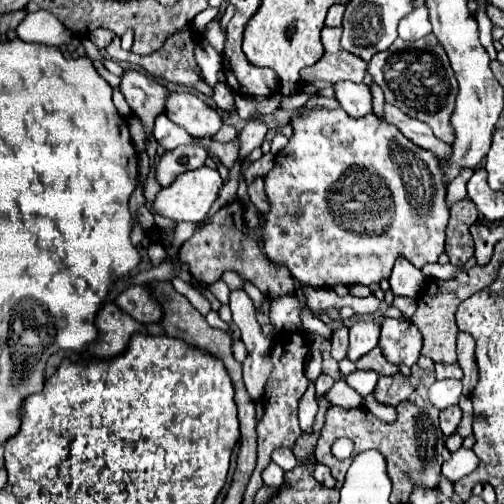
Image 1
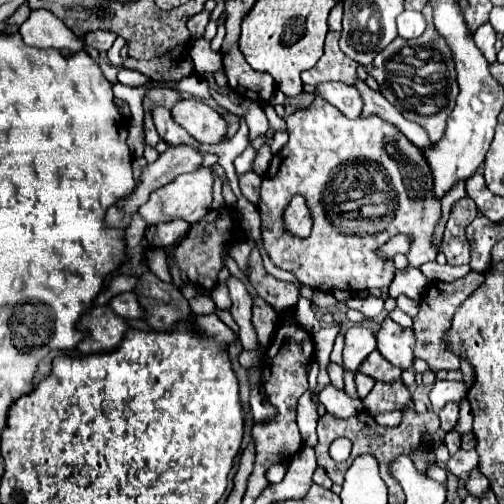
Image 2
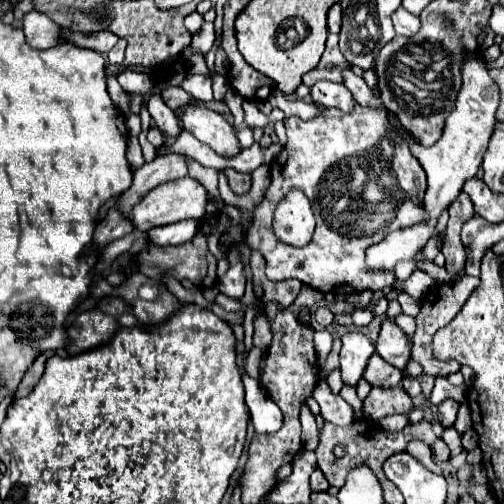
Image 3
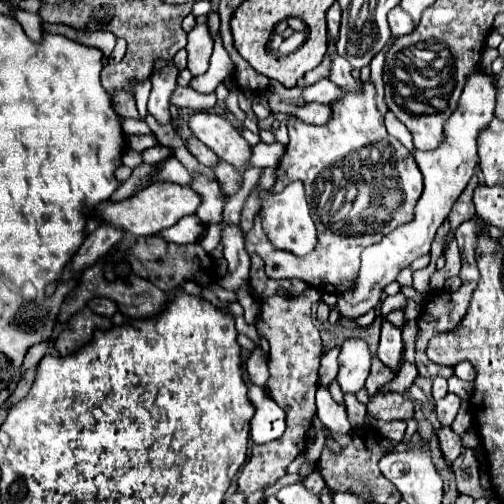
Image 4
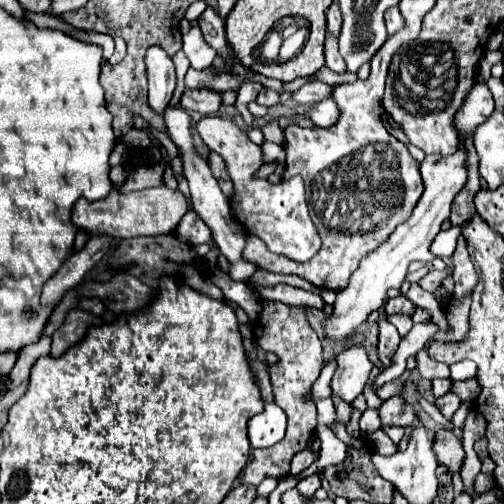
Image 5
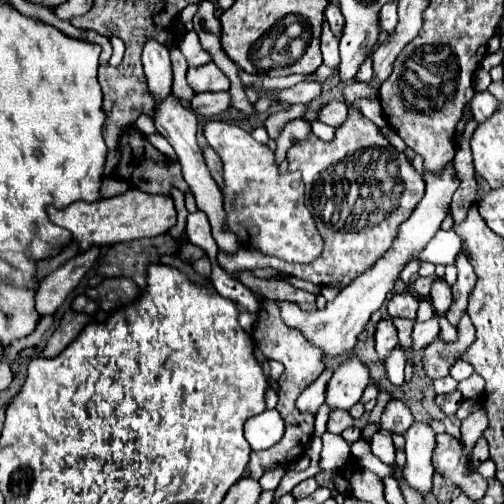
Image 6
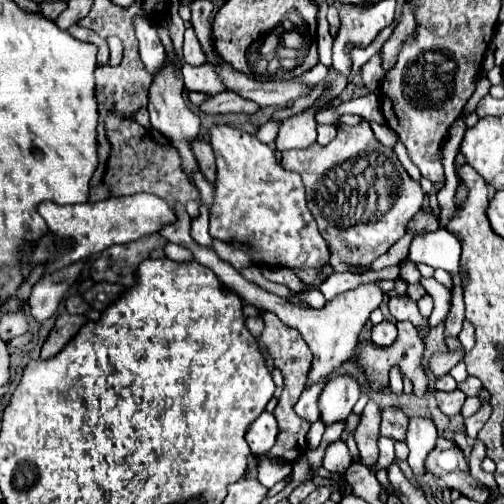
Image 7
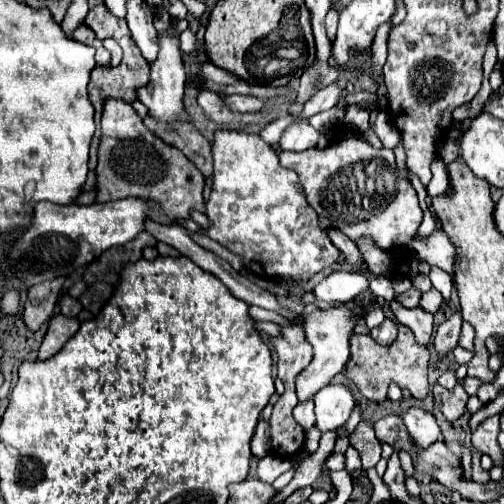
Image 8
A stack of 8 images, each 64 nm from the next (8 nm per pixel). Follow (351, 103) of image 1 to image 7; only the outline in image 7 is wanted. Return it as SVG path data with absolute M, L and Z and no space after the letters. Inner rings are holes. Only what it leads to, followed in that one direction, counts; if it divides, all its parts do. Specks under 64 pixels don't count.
M218 64L216 66L222 82L226 84L226 90L232 90L240 96L244 96L246 100L254 100L260 106L290 106L294 104L294 100L308 96L310 94L310 86L300 84L300 82L286 82L286 80L264 80L258 82L254 78L248 78L232 68L228 68L226 64Z

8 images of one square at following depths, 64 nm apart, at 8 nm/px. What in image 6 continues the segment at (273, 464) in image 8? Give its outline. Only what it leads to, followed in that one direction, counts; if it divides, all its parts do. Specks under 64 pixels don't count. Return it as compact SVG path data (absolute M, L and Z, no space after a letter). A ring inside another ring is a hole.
M274 468L274 470L268 470L264 472L264 476L260 478L260 488L262 490L276 490L280 478L284 476L284 472L288 472L288 468Z

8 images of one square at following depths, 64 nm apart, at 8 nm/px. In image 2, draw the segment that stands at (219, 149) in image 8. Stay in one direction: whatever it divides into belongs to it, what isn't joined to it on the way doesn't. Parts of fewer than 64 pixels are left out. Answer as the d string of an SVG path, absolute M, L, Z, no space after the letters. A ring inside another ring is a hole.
M182 98L172 106L172 118L188 130L198 142L218 144L224 140L226 122L224 118L206 102L196 98ZM294 196L292 202L288 204L286 214L284 214L284 226L288 232L292 232L300 238L306 238L310 234L312 218L310 218L306 200L302 196Z

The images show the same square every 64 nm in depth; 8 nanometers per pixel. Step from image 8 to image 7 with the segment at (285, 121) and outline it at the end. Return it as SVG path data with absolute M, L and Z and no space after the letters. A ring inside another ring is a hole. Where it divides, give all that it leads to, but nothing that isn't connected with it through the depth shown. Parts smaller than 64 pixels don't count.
M266 122L264 126L258 128L256 138L258 138L260 142L264 142L264 144L272 144L272 142L276 140L276 136L278 136L278 128L280 128L280 124L276 124L276 122Z

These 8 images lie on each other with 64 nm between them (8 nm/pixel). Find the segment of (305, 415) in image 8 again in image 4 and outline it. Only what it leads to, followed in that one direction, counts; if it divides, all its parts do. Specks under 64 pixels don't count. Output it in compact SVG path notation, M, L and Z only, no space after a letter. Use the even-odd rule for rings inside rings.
M332 348L328 350L324 356L322 356L322 366L320 366L320 386L328 386L334 378L336 378L336 372L338 372L338 348Z

